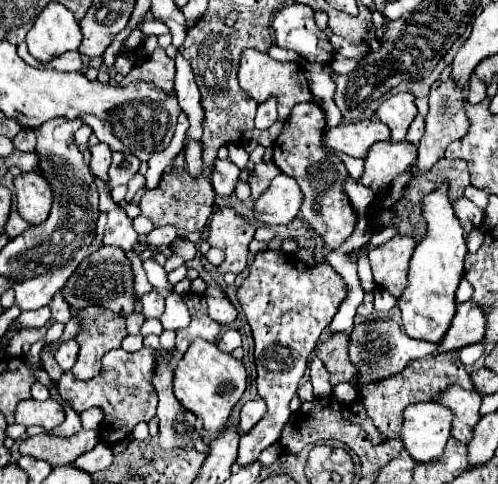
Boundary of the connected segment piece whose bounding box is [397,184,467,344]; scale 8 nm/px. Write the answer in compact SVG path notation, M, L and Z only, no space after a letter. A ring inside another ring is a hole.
M441 184L437 190L427 194L421 202L421 214L427 224L425 236L417 242L407 274L407 288L399 298L397 306L403 312L403 330L415 340L439 342L451 316L455 316L455 290L463 278L463 258L467 246L463 240L463 228L453 214L453 206L447 198L447 184Z

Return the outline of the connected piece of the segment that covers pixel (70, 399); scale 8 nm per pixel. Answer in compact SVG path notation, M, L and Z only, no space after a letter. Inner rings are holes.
M121 348L109 350L103 356L101 374L91 380L75 380L71 372L63 372L59 378L59 394L61 398L79 414L89 406L97 406L103 410L103 420L99 426L99 438L107 444L121 442L127 438L135 424L149 422L155 416L157 400L151 388L151 364L155 364L155 352L149 348L141 348L137 352L125 352Z

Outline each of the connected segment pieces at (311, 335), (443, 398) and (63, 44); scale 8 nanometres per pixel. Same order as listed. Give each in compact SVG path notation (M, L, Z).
M265 250L255 256L249 276L237 288L237 298L255 338L257 392L267 404L265 416L249 434L241 436L237 464L249 466L267 446L279 442L283 424L291 416L289 400L299 388L309 354L321 332L329 326L345 298L345 282L329 264L307 266L295 254Z
M447 386L445 392L439 392L435 396L435 402L447 406L453 412L451 422L451 436L463 444L471 440L471 432L475 428L475 422L479 420L479 404L481 396L471 390L463 390L459 386Z
M49 4L27 32L29 54L39 62L49 62L67 50L77 50L81 44L79 24L63 4Z

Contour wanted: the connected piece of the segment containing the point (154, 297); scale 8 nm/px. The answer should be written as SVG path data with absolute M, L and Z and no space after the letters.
M147 292L143 298L141 298L141 304L143 304L143 316L145 318L159 318L163 314L163 308L165 308L165 300L155 292Z

